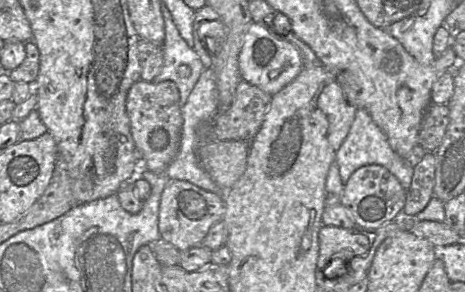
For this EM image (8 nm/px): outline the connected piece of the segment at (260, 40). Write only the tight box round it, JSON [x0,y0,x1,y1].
[238,22,303,96]

